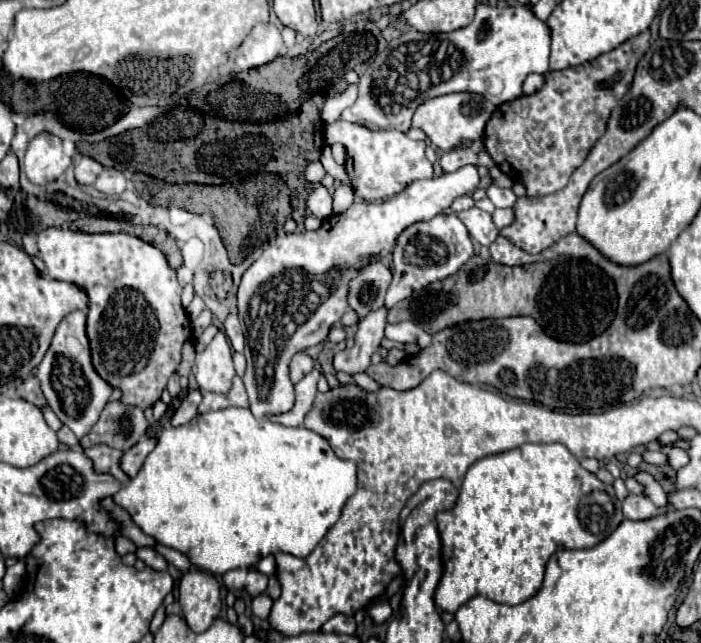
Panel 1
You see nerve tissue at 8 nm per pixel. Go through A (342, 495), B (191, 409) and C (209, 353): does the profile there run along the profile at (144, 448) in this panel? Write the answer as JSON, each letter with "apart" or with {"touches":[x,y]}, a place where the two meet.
{"A":{"touches":[144,458]},"B":"apart","C":"apart"}

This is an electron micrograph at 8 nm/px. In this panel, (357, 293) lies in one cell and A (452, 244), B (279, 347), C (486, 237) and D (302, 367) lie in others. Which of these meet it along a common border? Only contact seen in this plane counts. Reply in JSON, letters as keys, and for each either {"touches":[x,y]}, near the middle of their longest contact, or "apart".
{"A":{"touches":[389,285]},"B":{"touches":[355,277]},"C":"apart","D":"apart"}

